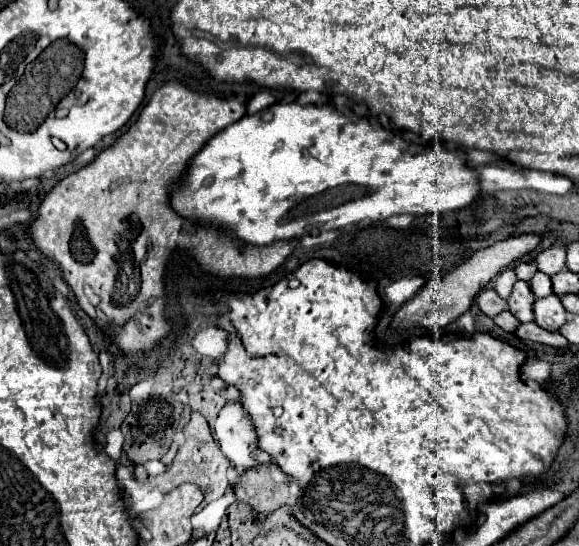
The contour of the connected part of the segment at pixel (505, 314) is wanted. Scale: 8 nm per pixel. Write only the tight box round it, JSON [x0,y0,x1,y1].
[493,311,519,333]

